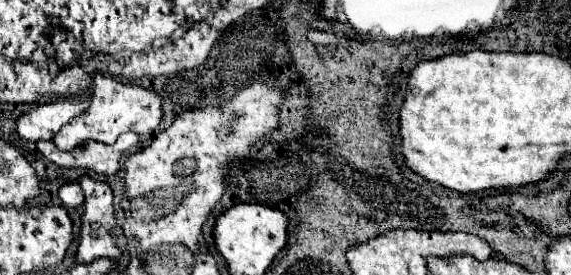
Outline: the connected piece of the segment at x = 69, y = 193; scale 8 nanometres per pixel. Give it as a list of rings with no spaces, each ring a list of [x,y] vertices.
[[[71,182],[71,184],[63,184],[59,188],[59,198],[65,206],[69,208],[81,208],[83,206],[83,190],[79,186],[79,182]]]

